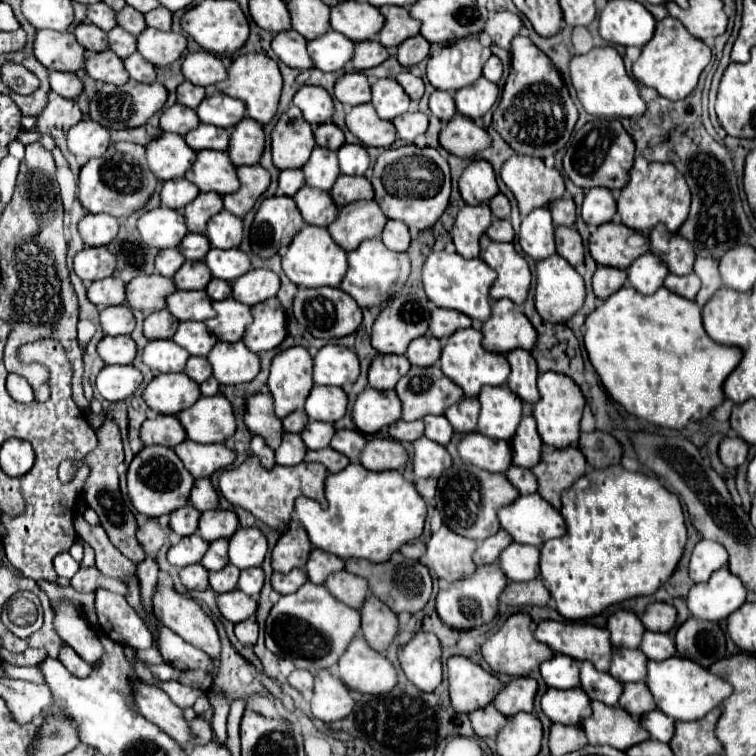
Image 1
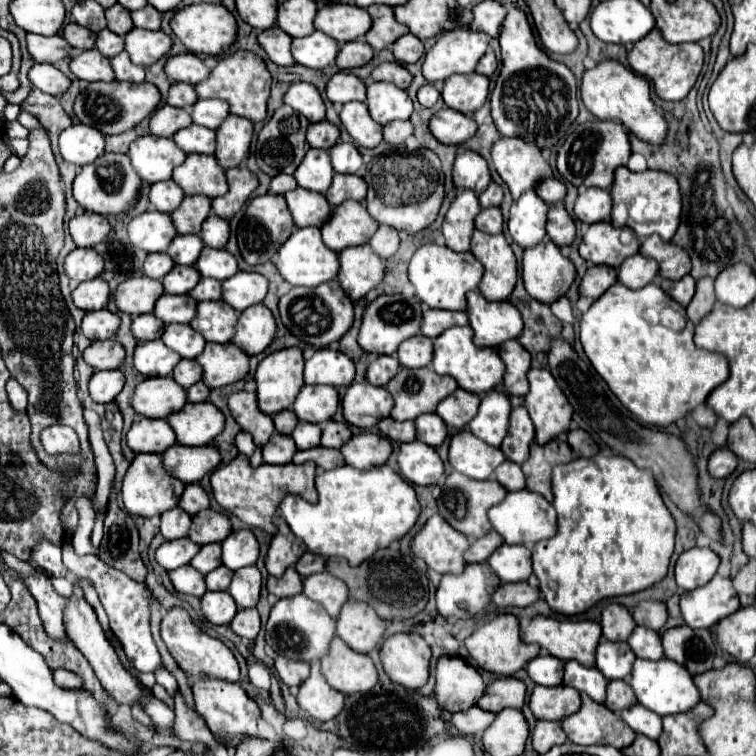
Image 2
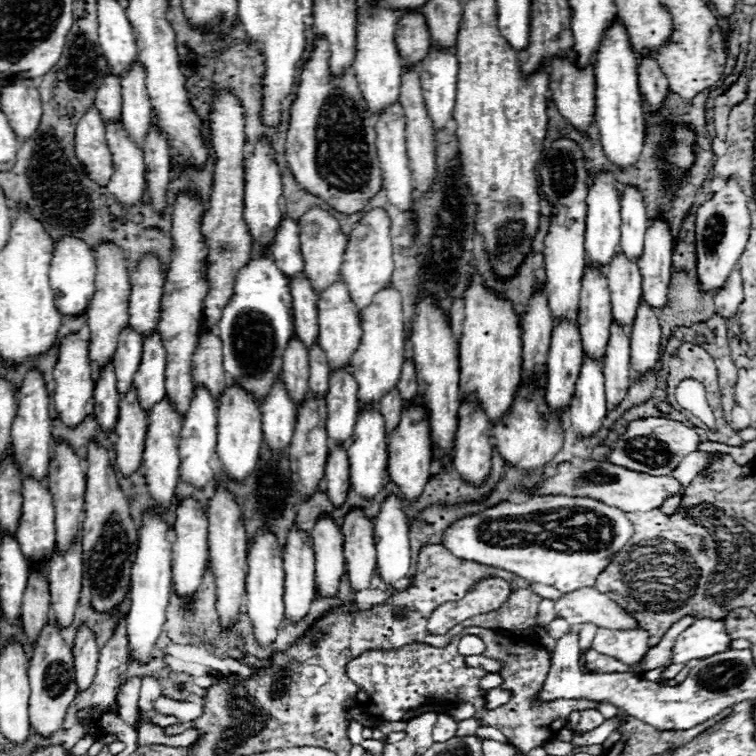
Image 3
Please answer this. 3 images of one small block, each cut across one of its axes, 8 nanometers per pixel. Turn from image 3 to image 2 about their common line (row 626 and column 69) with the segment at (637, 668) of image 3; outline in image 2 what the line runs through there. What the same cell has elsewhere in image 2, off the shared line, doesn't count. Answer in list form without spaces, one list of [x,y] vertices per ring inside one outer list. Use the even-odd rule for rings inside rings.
[[[64,668],[56,670],[54,678],[56,678],[56,684],[60,684],[64,688],[80,688],[82,686],[82,678],[78,674],[72,674],[72,672],[64,670]]]

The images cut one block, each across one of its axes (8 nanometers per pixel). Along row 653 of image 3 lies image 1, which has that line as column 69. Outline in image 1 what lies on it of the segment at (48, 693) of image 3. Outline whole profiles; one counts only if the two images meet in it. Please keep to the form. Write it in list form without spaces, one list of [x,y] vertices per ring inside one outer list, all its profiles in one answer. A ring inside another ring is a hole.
[[[36,32],[34,54],[48,70],[76,72],[84,66],[84,52],[86,50],[76,42],[72,32]]]

